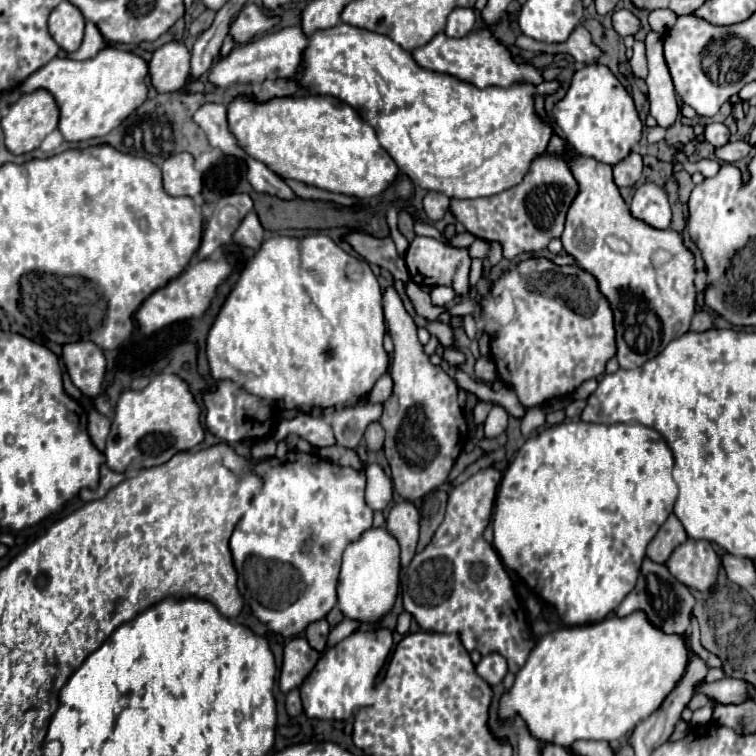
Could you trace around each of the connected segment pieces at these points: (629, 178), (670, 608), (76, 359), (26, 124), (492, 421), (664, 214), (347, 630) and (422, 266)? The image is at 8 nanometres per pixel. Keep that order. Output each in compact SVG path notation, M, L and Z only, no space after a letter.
M637 151L629 153L629 157L621 159L613 167L613 177L615 177L617 187L633 187L641 179L641 171L643 171L641 155Z
M645 557L643 565L641 565L641 575L637 579L637 585L635 589L623 599L623 603L617 607L617 615L619 617L625 617L625 615L631 615L633 611L645 611L649 621L667 631L667 633L681 633L685 635L691 621L691 611L693 611L693 605L695 605L695 599L693 595L689 593L689 589L685 585L681 585L669 571L665 565L659 565L659 563L653 563Z
M79 341L63 345L63 361L67 373L75 387L79 387L87 397L95 401L95 407L105 415L113 417L113 409L101 393L101 383L105 377L105 355L91 341Z
M45 89L21 95L17 103L13 103L9 107L9 113L1 119L1 129L5 135L5 147L13 153L13 155L23 155L29 153L33 149L39 147L39 143L53 131L57 129L59 123L59 107L53 99L53 95Z
M493 405L485 419L485 437L497 437L507 429L507 411L501 405Z
M655 183L641 185L633 195L631 215L655 229L667 229L671 223L671 207L665 191Z
M343 619L335 629L331 629L331 633L329 633L329 641L327 641L327 645L325 645L325 651L327 651L329 647L333 647L337 641L343 641L345 637L349 637L357 627L359 627L357 621Z
M415 237L407 249L405 261L411 273L411 279L419 285L451 285L457 295L465 295L469 291L471 257L465 247L455 249L455 247L445 247L445 243L433 237Z

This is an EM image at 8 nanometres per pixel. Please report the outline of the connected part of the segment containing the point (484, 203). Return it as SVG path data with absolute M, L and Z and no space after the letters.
M535 157L523 181L503 193L483 197L483 199L453 199L451 211L465 225L465 229L487 241L503 243L503 257L513 259L519 253L541 251L555 237L561 237L563 223L571 201L577 195L577 183L567 167L567 163L559 157Z

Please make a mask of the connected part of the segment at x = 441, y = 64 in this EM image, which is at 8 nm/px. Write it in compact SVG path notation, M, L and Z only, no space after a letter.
M489 27L473 29L469 35L459 37L459 39L447 37L445 33L437 33L427 45L417 47L413 51L413 59L423 69L437 71L437 73L447 73L451 77L457 77L461 81L469 81L471 85L477 85L479 89L489 87L489 85L509 87L517 81L525 81L525 83L531 83L531 85L543 83L541 71L535 69L529 63L517 63L511 57L511 53L507 51L507 47L493 35L493 31Z

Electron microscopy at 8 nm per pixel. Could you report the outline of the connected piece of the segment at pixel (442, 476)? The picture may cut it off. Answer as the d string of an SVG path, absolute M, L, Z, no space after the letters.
M393 287L383 295L383 311L389 335L395 343L391 361L391 377L395 383L393 397L383 403L383 415L379 419L385 429L383 451L391 467L395 491L407 501L417 501L447 481L467 441L467 423L457 405L455 381L439 365L431 365L429 355L423 353L423 345L417 339L417 325Z

